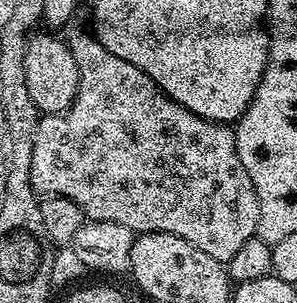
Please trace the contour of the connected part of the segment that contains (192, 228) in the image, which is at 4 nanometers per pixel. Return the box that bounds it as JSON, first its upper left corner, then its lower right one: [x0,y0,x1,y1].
[31,19,259,263]

